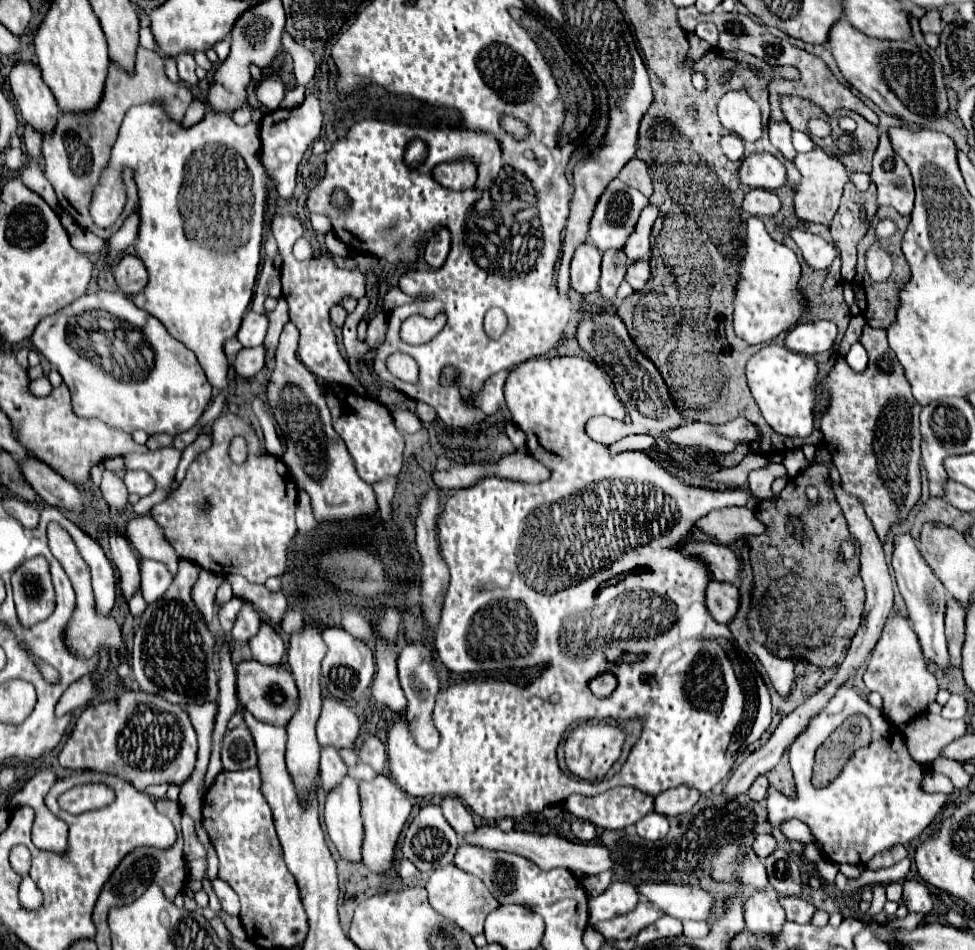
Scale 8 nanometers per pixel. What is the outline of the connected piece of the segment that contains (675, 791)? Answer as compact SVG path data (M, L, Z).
M680 786L680 788L670 788L654 798L654 812L664 814L664 816L678 816L688 812L696 802L698 802L698 790Z

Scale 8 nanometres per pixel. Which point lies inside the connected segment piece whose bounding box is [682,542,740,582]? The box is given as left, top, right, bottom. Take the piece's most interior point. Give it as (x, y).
(725, 567)

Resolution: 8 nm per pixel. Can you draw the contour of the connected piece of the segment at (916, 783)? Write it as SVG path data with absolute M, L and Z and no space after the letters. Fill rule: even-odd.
M842 684L834 692L830 702L810 718L806 730L794 740L790 746L790 764L796 782L796 798L788 798L786 794L770 788L766 798L768 822L772 828L780 828L784 820L798 818L812 828L816 844L822 848L824 856L838 864L866 864L874 854L886 848L908 844L948 802L946 794L926 794L920 790L926 764L918 764L910 758L902 732L848 684ZM854 712L864 714L872 724L870 746L856 750L834 782L824 788L814 788L810 784L810 776L816 748L828 738L832 728L840 726L842 718L848 718Z

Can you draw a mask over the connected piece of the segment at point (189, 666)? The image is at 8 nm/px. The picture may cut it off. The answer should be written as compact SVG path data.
M180 560L180 570L178 570L176 580L156 604L146 608L144 616L140 618L138 630L134 634L134 642L132 642L132 672L134 672L134 678L140 690L158 694L158 696L162 694L172 704L202 704L202 702L210 702L218 698L218 670L214 662L216 644L196 604L190 598L190 590L198 578L198 570L200 568L194 562Z

